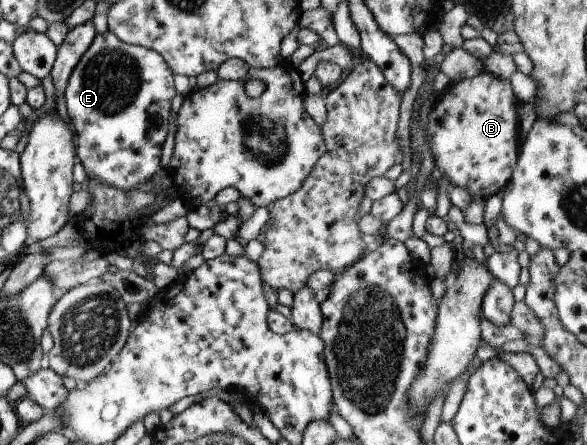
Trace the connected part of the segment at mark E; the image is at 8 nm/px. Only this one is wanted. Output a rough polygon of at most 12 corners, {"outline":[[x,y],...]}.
{"outline":[[95,34],[64,91],[85,179],[160,168],[173,74]]}

